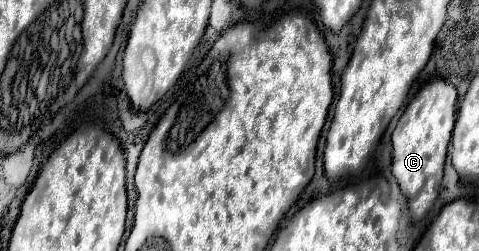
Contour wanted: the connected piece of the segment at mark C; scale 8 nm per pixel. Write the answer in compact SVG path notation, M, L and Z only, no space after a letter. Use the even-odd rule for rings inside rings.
M433 79L425 83L417 95L409 101L403 111L395 131L393 131L393 163L391 173L399 183L401 193L409 201L409 211L413 221L419 221L433 205L443 179L443 163L447 155L447 145L451 141L451 131L455 125L457 111L457 89L445 79Z

